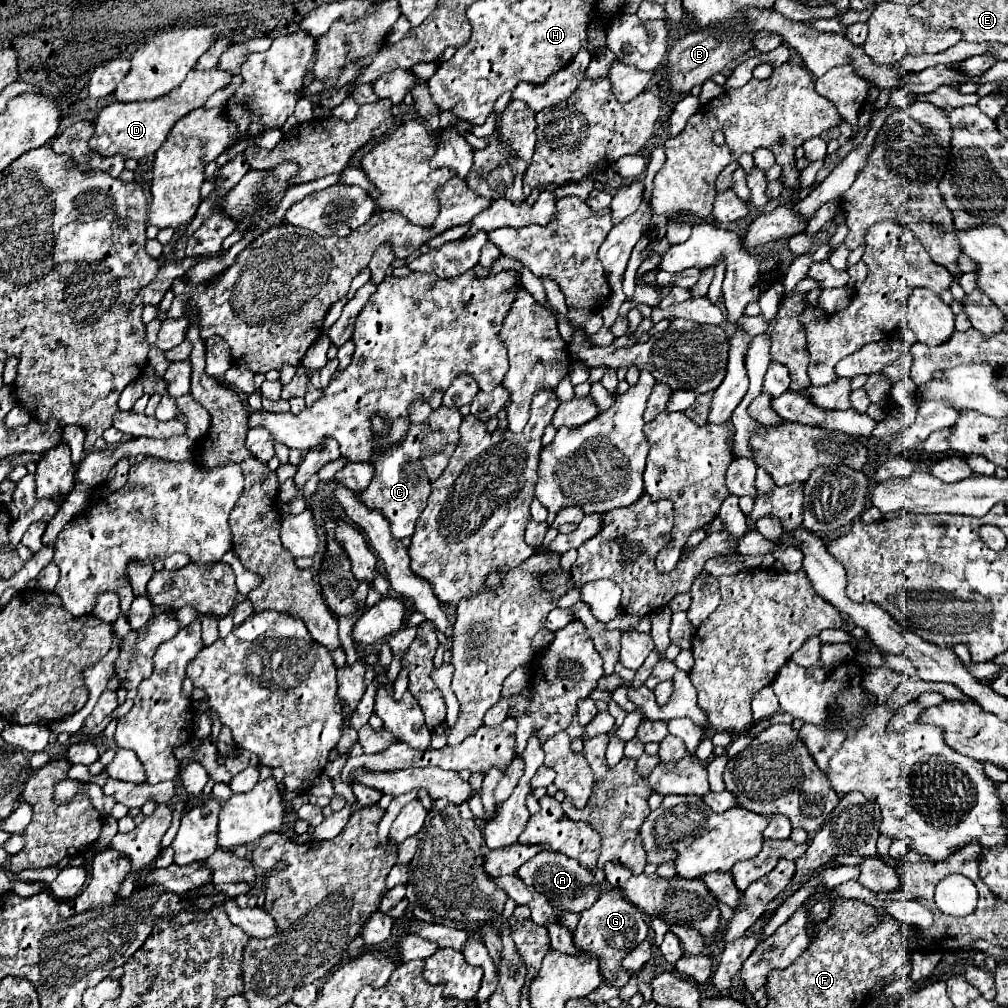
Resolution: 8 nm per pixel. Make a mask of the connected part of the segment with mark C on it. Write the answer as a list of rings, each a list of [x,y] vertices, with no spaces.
[[[440,405],[436,411],[430,413],[430,417],[424,423],[418,425],[410,423],[402,441],[390,443],[388,447],[378,447],[378,451],[372,453],[370,457],[370,463],[374,467],[372,481],[364,491],[356,493],[356,497],[368,509],[376,509],[388,519],[394,539],[404,539],[414,535],[416,519],[426,507],[426,499],[432,491],[432,483],[446,469],[458,445],[460,421],[462,415],[458,413],[458,407]]]

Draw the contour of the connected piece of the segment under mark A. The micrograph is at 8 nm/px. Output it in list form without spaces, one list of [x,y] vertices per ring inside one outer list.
[[[540,851],[530,861],[526,861],[516,871],[516,875],[526,885],[538,887],[538,891],[542,891],[542,895],[546,895],[546,899],[550,899],[550,903],[554,903],[554,907],[566,907],[566,911],[574,911],[574,913],[586,911],[604,891],[604,887],[594,883],[594,877],[590,875],[590,871],[584,869],[582,865],[578,865],[576,859],[568,859],[566,855],[558,855],[552,851]]]

